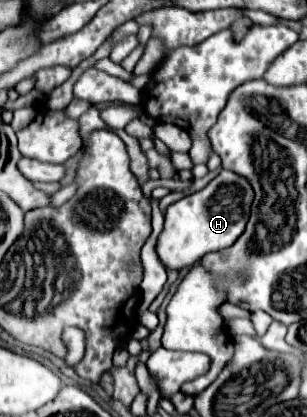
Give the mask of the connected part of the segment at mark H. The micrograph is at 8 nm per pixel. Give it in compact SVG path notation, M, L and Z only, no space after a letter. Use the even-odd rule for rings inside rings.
M222 170L204 190L168 206L164 228L156 240L156 254L164 268L182 270L196 264L204 254L232 246L244 232L254 192L246 178Z

